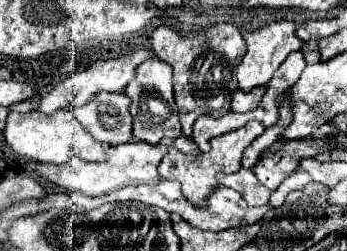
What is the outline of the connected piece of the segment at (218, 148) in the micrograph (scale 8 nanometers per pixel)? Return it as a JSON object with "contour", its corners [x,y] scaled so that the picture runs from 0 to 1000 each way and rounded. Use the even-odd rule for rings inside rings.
{"contour":[[[718,486],[718,494],[706,494],[689,518],[620,542],[620,550],[602,558],[608,598],[602,606],[579,606],[579,614],[556,622],[550,637],[545,637],[545,614],[476,614],[470,637],[464,637],[464,661],[458,661],[458,693],[476,717],[510,717],[522,733],[522,757],[527,757],[527,773],[533,773],[533,789],[545,805],[556,805],[562,821],[591,821],[602,773],[631,749],[631,725],[620,717],[620,693],[625,685],[683,685],[695,669],[700,598],[729,566],[729,550],[752,542],[758,518],[764,518],[758,494]]]}

